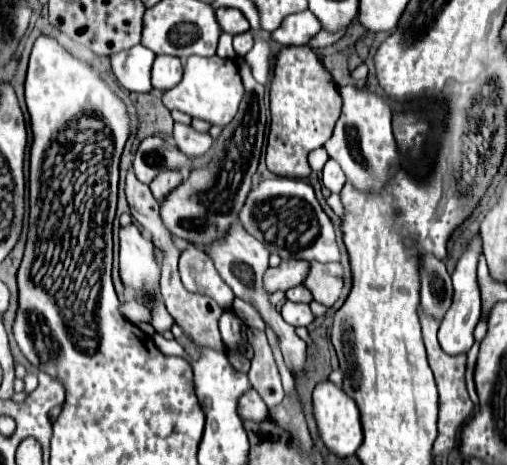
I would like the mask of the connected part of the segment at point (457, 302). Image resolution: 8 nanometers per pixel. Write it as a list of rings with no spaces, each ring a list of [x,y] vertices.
[[[477,233],[473,239],[469,239],[469,243],[465,245],[455,271],[453,271],[453,303],[449,307],[449,311],[443,317],[441,329],[439,329],[439,345],[443,347],[445,353],[449,355],[459,355],[459,353],[467,353],[471,349],[471,345],[475,343],[473,339],[473,329],[481,317],[481,297],[479,297],[479,283],[477,283],[477,263],[479,257],[483,255],[483,243],[481,243],[481,235]]]

